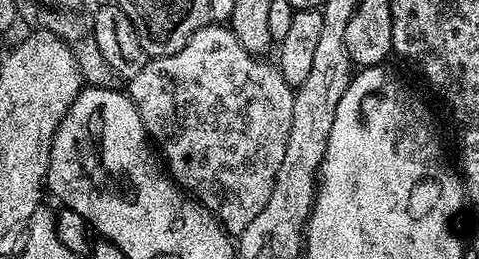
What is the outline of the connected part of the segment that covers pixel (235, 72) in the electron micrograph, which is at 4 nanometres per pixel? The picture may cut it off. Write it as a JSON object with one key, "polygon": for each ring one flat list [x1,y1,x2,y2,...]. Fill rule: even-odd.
{"polygon":[[208,25,197,29,177,53,148,58,145,69,125,87,137,113,141,113,150,142,161,155,163,150,162,158,171,178,235,237,265,209,265,201,273,193,277,171,285,158,285,145,289,145,289,125,293,125,294,90,281,77,278,66,267,61,249,54,230,26]]}

